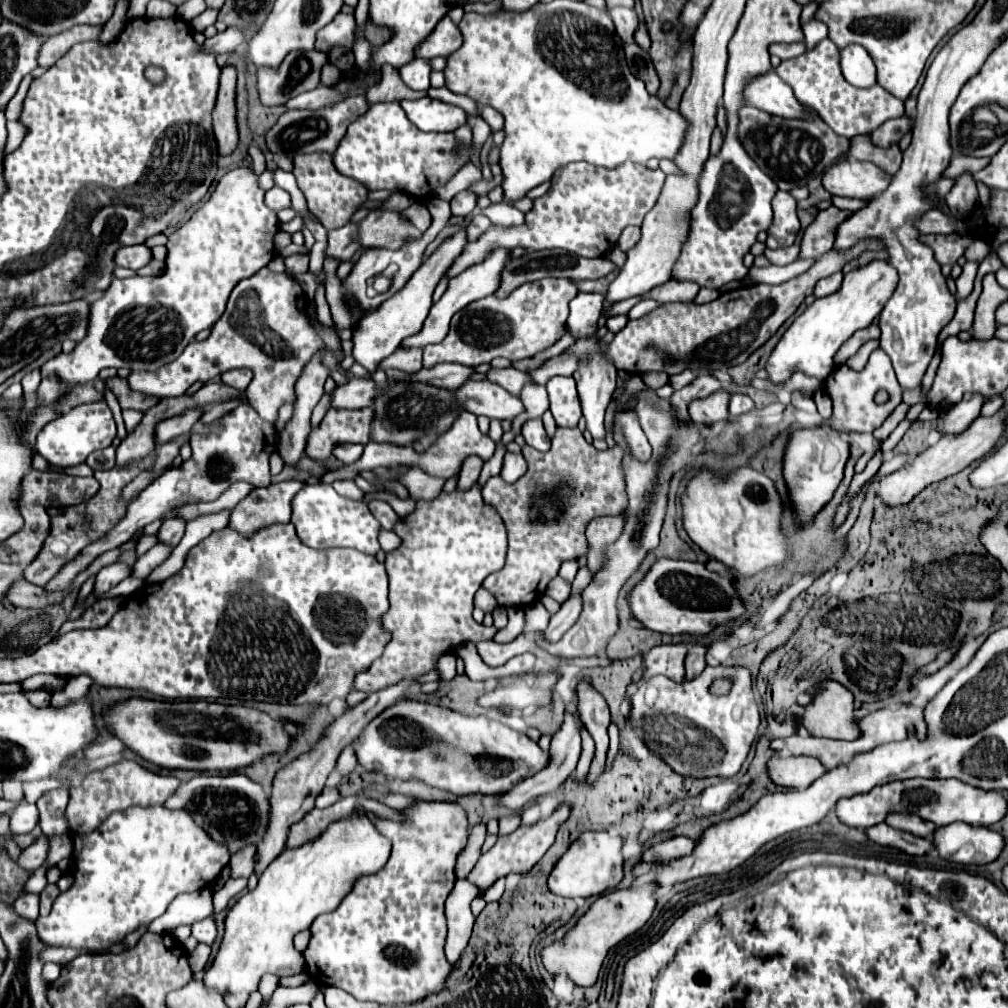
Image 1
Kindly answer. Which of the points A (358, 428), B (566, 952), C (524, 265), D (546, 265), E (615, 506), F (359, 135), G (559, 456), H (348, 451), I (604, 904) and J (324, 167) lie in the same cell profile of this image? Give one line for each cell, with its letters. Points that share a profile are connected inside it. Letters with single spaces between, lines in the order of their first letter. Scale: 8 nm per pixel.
A
B I
C D
E G
F
H
J

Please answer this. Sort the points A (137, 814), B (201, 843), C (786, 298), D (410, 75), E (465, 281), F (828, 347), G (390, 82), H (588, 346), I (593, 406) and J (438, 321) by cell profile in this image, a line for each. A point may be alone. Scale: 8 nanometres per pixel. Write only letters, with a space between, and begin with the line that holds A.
A B
C
D
E J
F
G
H I

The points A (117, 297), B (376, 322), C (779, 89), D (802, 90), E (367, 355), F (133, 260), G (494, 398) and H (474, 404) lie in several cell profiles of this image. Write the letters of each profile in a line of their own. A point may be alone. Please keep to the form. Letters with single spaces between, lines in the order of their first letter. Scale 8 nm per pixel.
A
B E
C
D
F
G H

